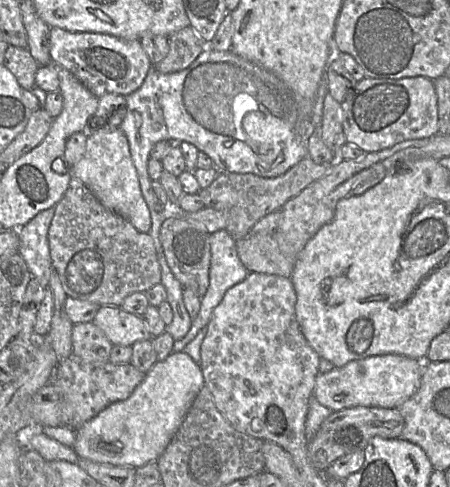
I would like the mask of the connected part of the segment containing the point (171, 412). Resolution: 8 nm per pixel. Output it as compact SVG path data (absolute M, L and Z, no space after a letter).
M183 351L172 352L153 365L127 399L110 404L76 429L72 448L80 458L98 463L138 468L156 462L203 385L200 365Z

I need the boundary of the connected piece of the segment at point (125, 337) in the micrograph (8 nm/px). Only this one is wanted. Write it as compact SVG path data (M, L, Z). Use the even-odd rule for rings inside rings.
M101 306L92 323L116 346L132 346L137 341L153 338L141 316L117 306Z

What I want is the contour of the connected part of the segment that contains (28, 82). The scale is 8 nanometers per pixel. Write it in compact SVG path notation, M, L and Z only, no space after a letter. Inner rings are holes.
M9 45L4 53L2 64L16 77L23 89L32 90L39 65L28 48Z

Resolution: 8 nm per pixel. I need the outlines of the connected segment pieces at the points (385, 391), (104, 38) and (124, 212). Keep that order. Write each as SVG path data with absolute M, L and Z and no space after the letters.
M398 354L353 360L327 373L319 373L315 380L314 396L333 412L355 406L398 408L419 389L423 365L424 361Z
M59 27L50 28L50 57L52 61L70 71L98 98L108 93L126 97L142 85L152 66L138 39L125 40L114 35L94 32L70 32Z
M98 128L87 133L85 151L81 159L71 167L72 177L86 185L105 208L127 219L138 231L148 233L151 229L151 215L141 193L137 171L125 134L120 128Z

